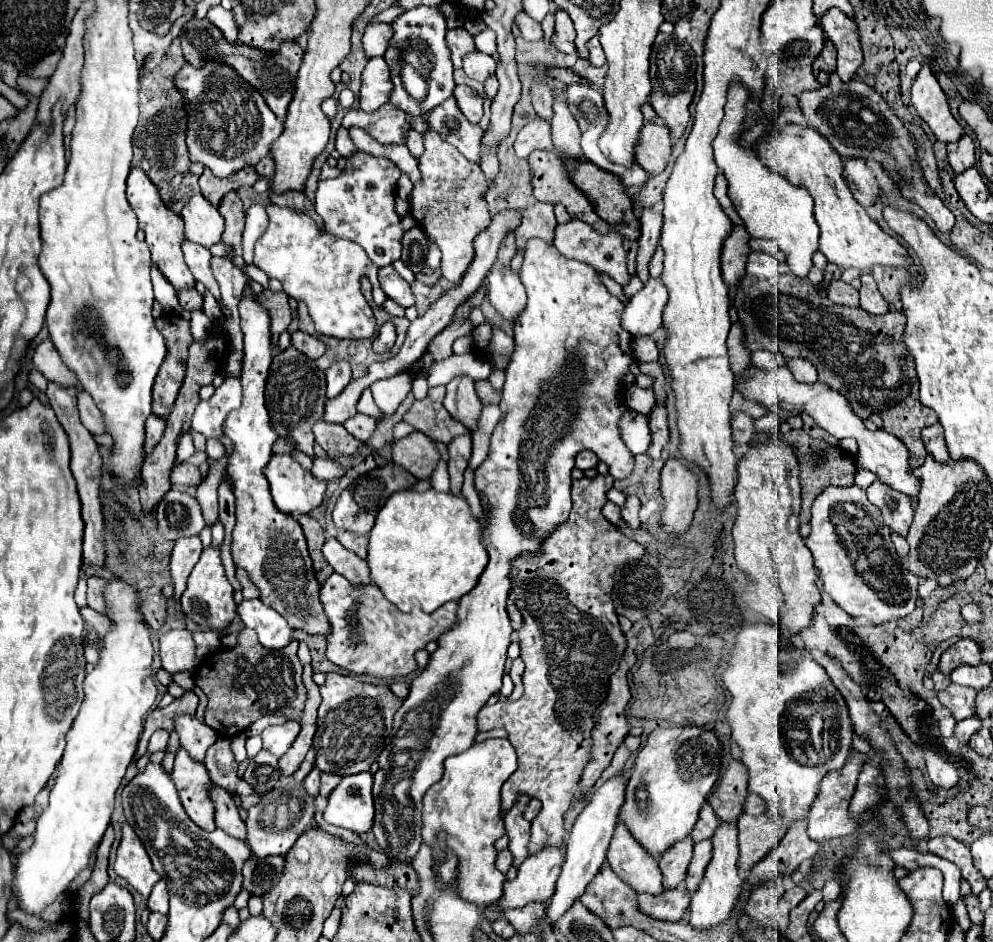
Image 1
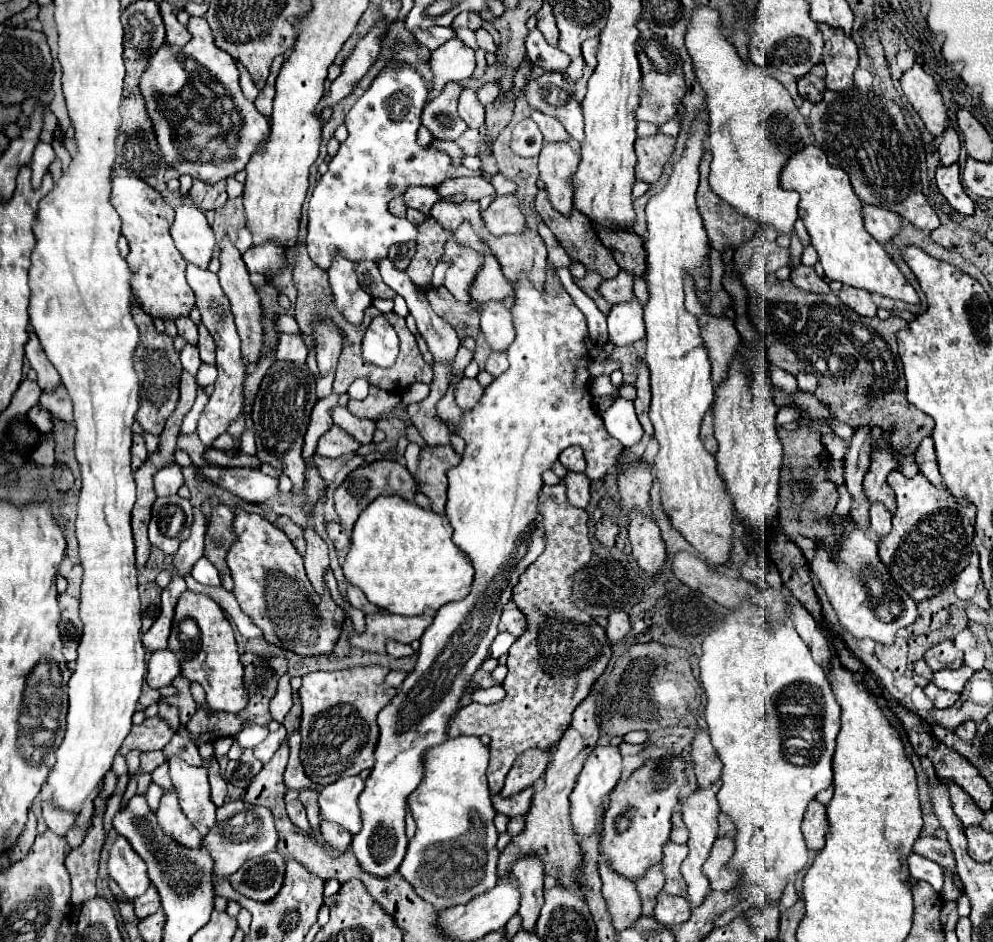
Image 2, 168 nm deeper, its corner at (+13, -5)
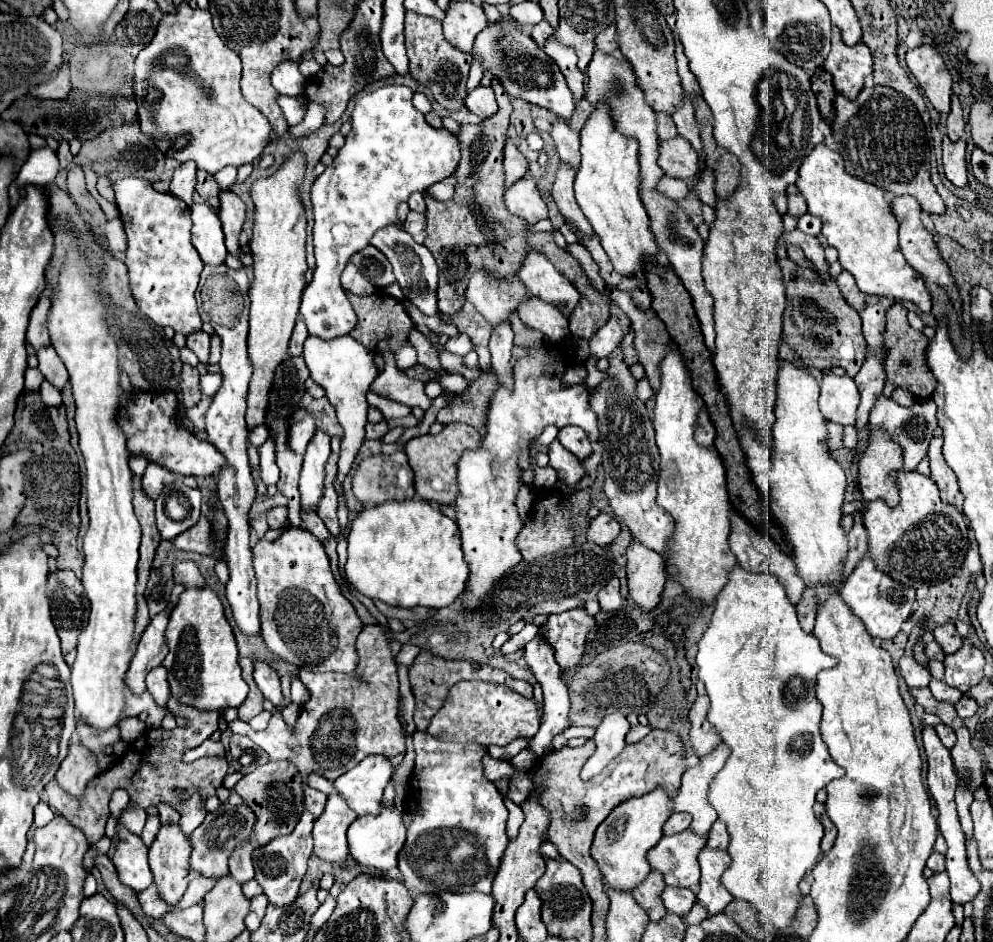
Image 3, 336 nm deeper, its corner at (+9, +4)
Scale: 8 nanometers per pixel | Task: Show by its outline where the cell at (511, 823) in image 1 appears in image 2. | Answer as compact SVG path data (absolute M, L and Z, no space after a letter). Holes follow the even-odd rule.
M529 749L529 751L525 751L513 763L513 769L505 777L505 787L503 787L501 795L503 797L515 795L521 789L533 785L537 779L541 779L549 761L551 761L551 753L553 751L549 751L549 749Z

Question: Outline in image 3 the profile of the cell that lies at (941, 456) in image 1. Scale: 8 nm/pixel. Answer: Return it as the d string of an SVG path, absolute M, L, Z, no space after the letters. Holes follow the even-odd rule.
M933 438L929 444L929 462L931 462L931 478L937 482L939 490L941 490L941 500L955 504L957 494L959 494L959 486L957 486L957 478L953 474L953 470L947 466L947 462L943 460L941 454L941 446L943 446L943 438Z

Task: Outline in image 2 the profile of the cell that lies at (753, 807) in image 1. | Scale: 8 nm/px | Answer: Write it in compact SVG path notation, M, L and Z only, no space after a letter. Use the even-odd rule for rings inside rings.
M719 815L719 829L717 829L717 837L735 837L735 827L733 821L727 819L727 815Z

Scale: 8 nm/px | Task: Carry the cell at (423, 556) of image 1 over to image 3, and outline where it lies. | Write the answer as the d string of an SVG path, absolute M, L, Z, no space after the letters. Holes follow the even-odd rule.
M405 498L401 502L389 500L361 510L357 518L351 522L347 538L347 554L349 558L345 572L349 582L355 584L361 594L383 600L385 604L391 606L403 606L403 608L449 606L463 592L465 582L469 578L469 566L463 558L457 524L421 498Z

